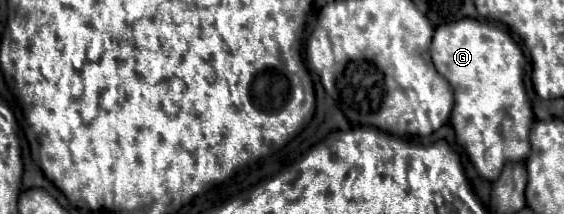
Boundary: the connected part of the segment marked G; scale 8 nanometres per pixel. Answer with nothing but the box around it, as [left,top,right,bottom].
[432,18,534,182]

